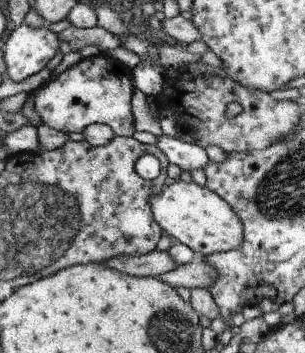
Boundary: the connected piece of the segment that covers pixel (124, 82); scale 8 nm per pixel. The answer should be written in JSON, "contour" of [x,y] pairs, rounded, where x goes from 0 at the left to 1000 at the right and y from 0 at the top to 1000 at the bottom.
{"contour":[[[331,150],[311,161],[266,164],[180,224],[131,244],[115,252],[121,263],[108,266],[108,303],[151,360],[220,380],[266,380],[289,354],[328,348],[351,354],[374,385],[423,391],[436,380],[433,201],[380,167]]]}

